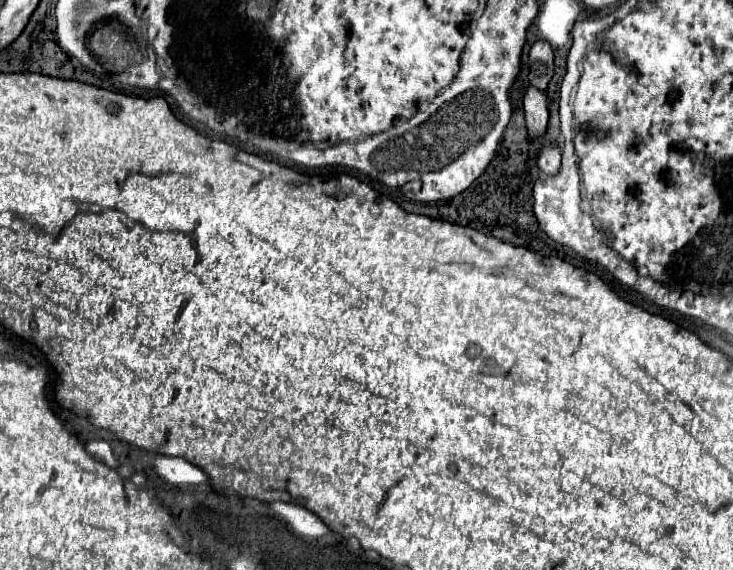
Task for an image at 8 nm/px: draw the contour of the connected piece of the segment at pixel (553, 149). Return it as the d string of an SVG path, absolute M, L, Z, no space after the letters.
M544 146L542 152L540 152L540 156L538 156L538 168L546 176L556 174L558 168L560 168L560 164L562 164L562 156L564 156L564 148L562 154L562 150L558 146Z

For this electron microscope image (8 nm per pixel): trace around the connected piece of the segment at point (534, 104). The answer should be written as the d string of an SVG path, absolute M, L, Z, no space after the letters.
M530 86L526 90L526 96L524 96L524 112L526 112L528 136L530 138L542 138L546 134L546 124L548 124L546 94Z

